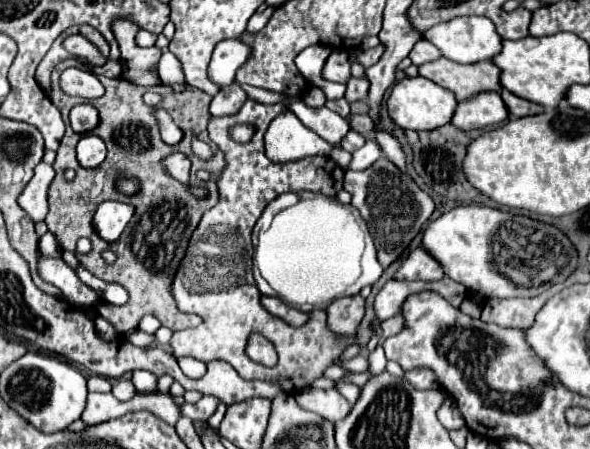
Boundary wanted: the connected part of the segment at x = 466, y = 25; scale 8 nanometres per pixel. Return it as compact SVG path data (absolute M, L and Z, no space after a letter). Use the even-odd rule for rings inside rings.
M459 16L459 18L447 20L443 24L429 28L427 32L423 32L423 38L427 38L431 44L435 44L445 58L459 62L459 64L491 60L495 54L501 52L501 36L497 34L495 24L483 16Z

